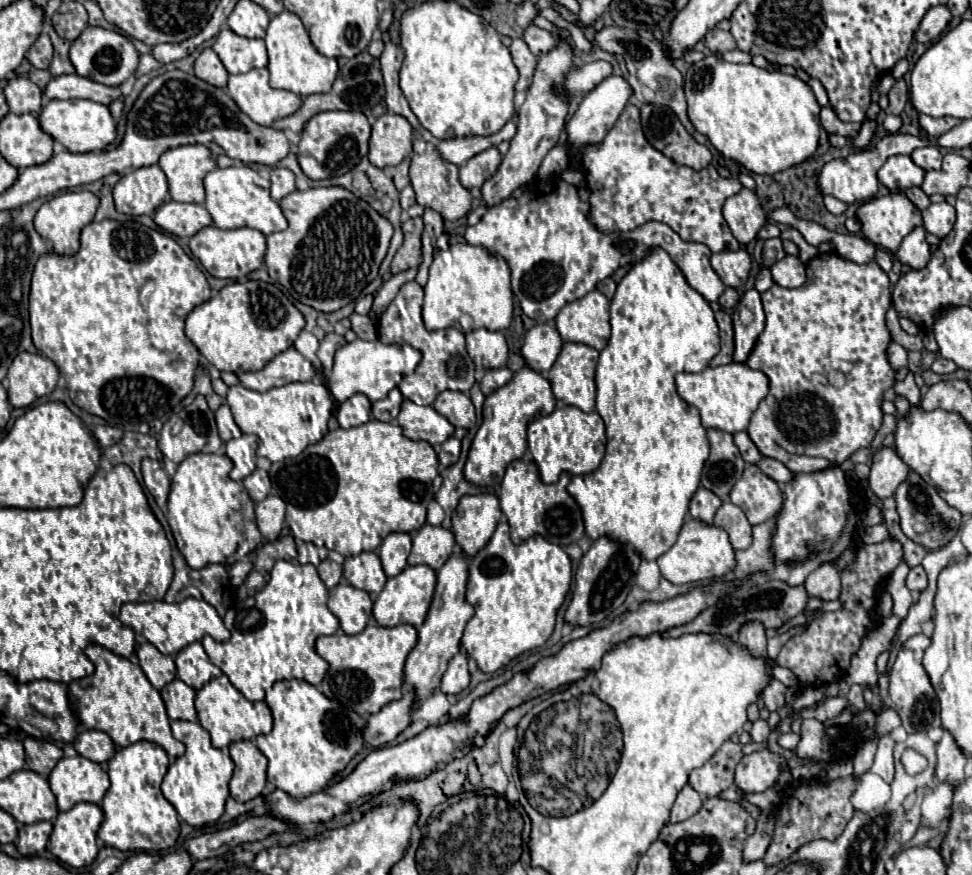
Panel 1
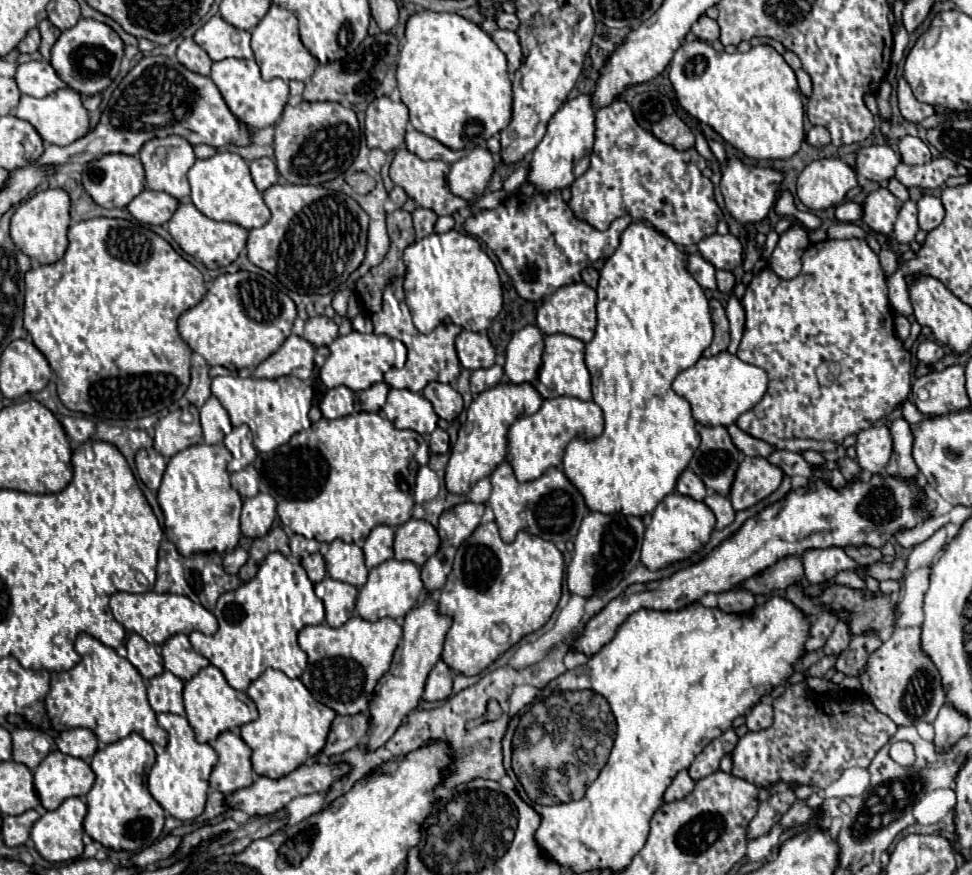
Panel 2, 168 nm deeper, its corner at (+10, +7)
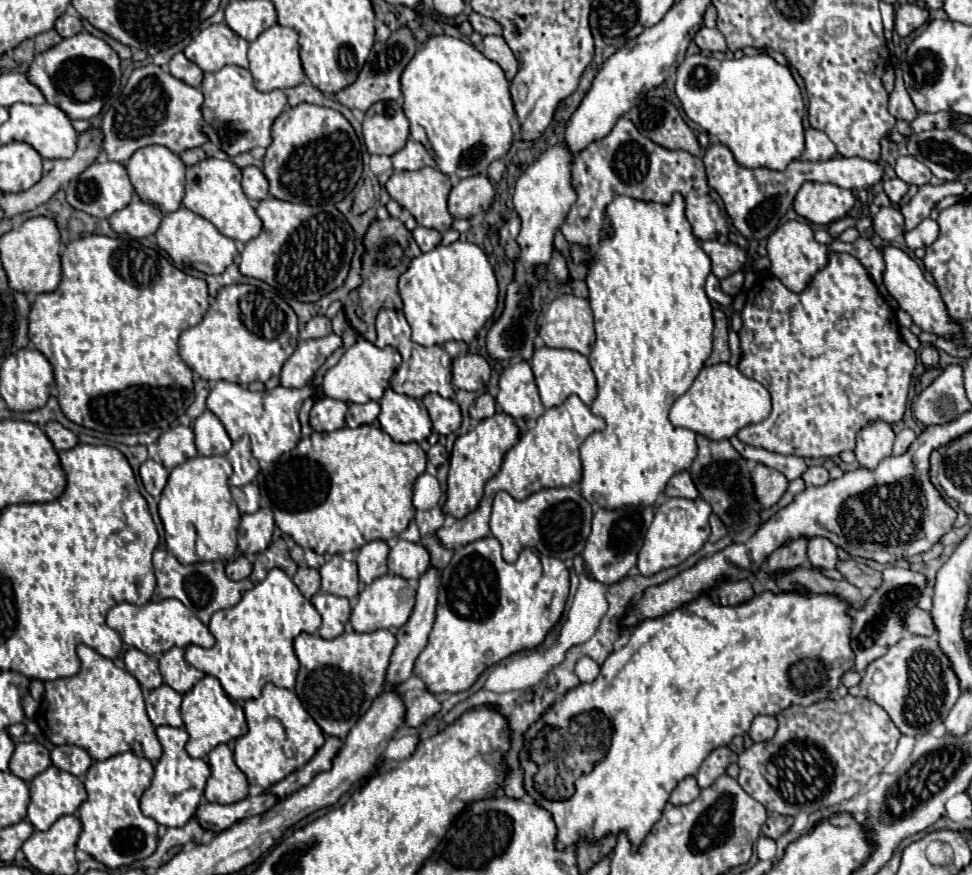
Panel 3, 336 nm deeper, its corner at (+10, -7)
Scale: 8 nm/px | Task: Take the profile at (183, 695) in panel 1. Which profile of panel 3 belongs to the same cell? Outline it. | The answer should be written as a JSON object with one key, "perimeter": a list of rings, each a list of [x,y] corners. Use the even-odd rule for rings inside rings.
{"perimeter":[[[162,684],[154,688],[146,698],[146,710],[152,724],[154,726],[168,724],[168,726],[184,728],[184,722],[180,716],[180,702],[182,702],[182,696],[170,686]]]}

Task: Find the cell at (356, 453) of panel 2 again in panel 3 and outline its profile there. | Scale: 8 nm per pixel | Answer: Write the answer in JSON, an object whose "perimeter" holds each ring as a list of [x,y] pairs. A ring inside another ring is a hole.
{"perimeter":[[[364,424],[364,426],[358,426],[358,428],[340,428],[340,430],[334,430],[334,432],[314,432],[309,437],[302,438],[290,452],[290,454],[284,454],[276,464],[274,468],[266,474],[266,484],[264,484],[264,496],[262,496],[262,506],[268,506],[272,512],[274,512],[274,520],[276,520],[276,526],[286,532],[288,536],[294,538],[294,542],[302,548],[312,548],[314,552],[318,554],[348,554],[348,552],[354,552],[354,550],[360,550],[364,544],[368,542],[374,542],[374,540],[390,540],[390,538],[396,538],[400,532],[404,532],[408,528],[408,522],[414,518],[414,506],[412,506],[412,482],[426,470],[426,452],[420,448],[420,444],[416,442],[408,442],[408,444],[398,444],[394,442],[386,432],[382,432],[380,428],[372,426],[372,424]]]}

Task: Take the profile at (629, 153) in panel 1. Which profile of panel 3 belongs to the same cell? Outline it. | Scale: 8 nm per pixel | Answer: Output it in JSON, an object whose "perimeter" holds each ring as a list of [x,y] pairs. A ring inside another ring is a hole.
{"perimeter":[[[624,116],[616,122],[614,130],[606,138],[592,142],[574,158],[570,182],[578,196],[562,226],[562,234],[570,244],[588,246],[590,250],[598,246],[600,230],[606,226],[606,204],[610,204],[616,196],[670,202],[674,192],[684,194],[686,218],[692,224],[694,236],[698,240],[712,240],[718,234],[728,234],[720,206],[710,196],[712,188],[708,186],[702,160],[686,150],[668,150],[654,144],[642,136],[638,128]]]}

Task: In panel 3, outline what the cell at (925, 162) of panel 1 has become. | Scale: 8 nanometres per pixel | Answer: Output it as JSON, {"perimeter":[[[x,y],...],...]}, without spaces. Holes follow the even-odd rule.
{"perimeter":[[[902,156],[896,160],[896,176],[900,180],[904,180],[906,184],[916,184],[916,186],[924,186],[930,182],[932,172],[918,160],[914,160],[912,156]]]}

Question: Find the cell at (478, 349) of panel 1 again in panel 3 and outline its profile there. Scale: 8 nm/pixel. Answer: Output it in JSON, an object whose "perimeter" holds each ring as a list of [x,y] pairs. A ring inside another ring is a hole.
{"perimeter":[[[480,354],[458,356],[452,362],[452,384],[466,392],[484,390],[490,380],[490,366]]]}

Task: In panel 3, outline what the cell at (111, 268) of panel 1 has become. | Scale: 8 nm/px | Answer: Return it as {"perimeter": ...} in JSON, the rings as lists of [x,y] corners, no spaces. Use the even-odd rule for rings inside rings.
{"perimeter":[[[86,236],[82,240],[74,240],[66,246],[62,254],[62,282],[56,292],[40,294],[36,296],[36,302],[30,310],[30,340],[34,346],[46,356],[46,360],[54,368],[54,380],[58,388],[58,402],[62,412],[68,420],[98,430],[106,434],[140,434],[150,432],[154,428],[170,430],[172,422],[176,424],[178,418],[188,410],[188,406],[194,402],[194,390],[192,390],[192,370],[184,364],[184,360],[178,354],[178,336],[182,330],[196,326],[208,310],[208,288],[206,280],[194,278],[190,274],[184,274],[176,266],[170,264],[168,258],[160,256],[156,250],[142,246],[138,240],[132,238],[108,238],[108,236]]]}

